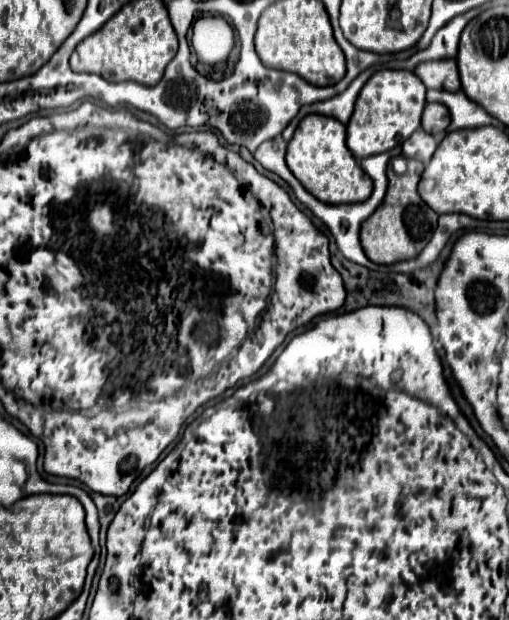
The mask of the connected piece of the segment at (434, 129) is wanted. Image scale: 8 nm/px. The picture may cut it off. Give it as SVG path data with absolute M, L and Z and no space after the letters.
M429 102L421 116L421 128L433 136L439 136L449 126L449 110L437 102Z

